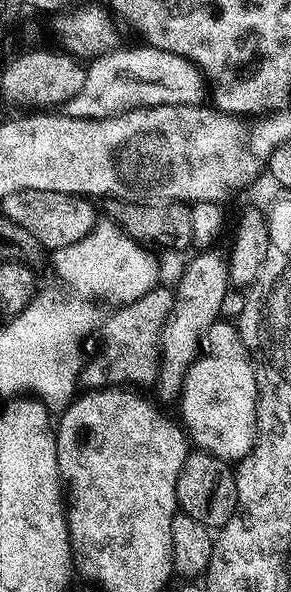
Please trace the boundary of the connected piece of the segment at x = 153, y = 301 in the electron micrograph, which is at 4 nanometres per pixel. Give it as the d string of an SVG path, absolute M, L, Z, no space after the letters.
M172 287L152 288L143 298L120 305L104 317L101 336L101 353L84 365L83 384L86 389L121 386L130 380L133 384L153 384L157 372L162 371L161 331L171 314L173 305Z

